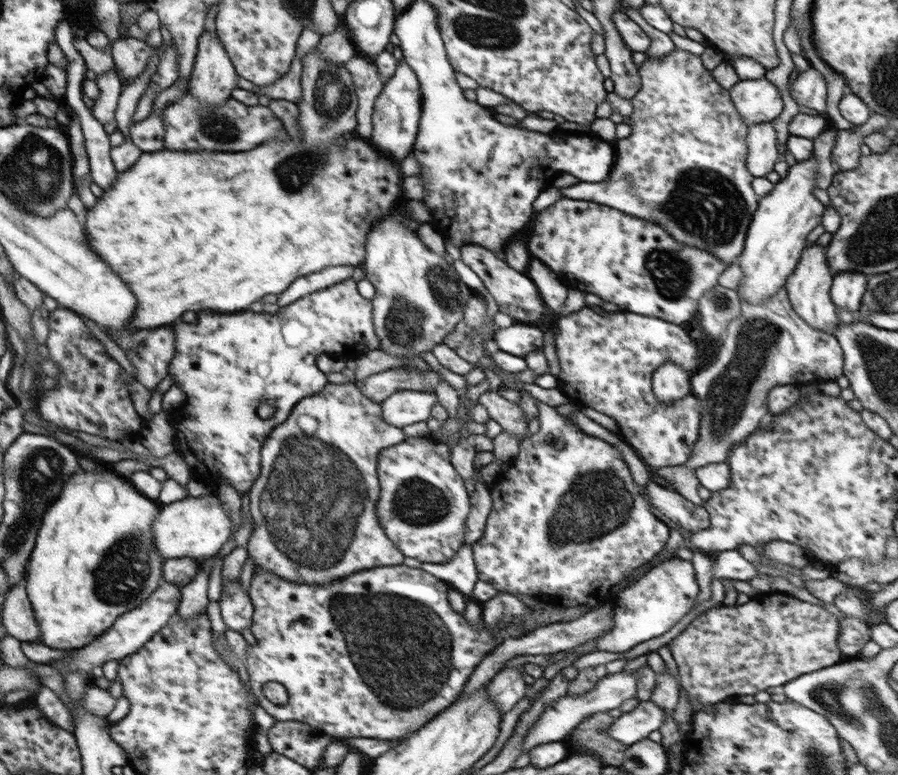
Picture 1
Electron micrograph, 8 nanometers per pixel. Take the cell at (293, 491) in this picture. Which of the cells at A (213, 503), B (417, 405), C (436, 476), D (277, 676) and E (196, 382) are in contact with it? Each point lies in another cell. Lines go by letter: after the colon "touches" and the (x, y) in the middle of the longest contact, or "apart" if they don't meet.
A: apart
B: touches (385, 420)
C: touches (378, 496)
D: touches (323, 583)
E: touches (271, 431)

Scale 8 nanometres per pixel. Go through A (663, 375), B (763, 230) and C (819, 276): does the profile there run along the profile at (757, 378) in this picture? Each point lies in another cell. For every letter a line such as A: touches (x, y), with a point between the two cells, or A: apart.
A: touches (690, 383)
B: touches (761, 301)
C: touches (801, 317)

